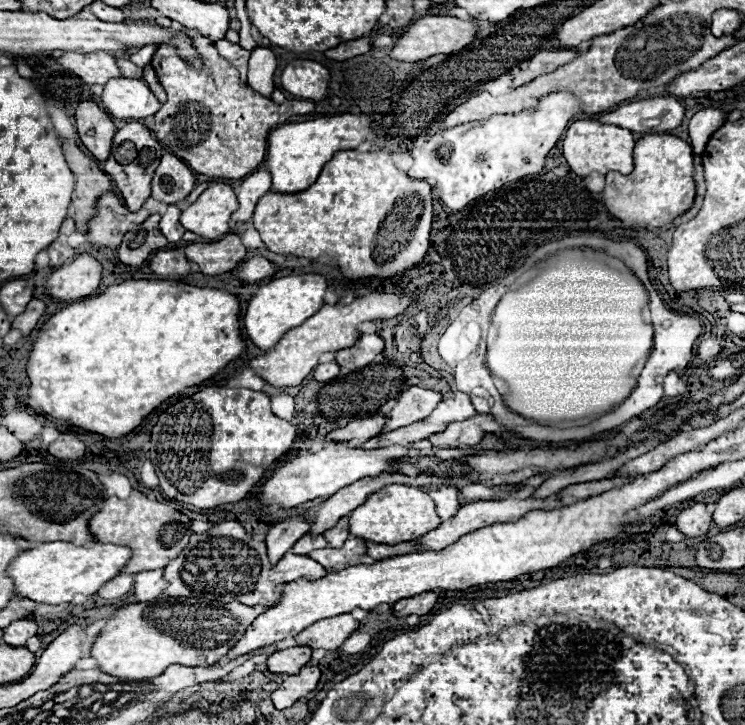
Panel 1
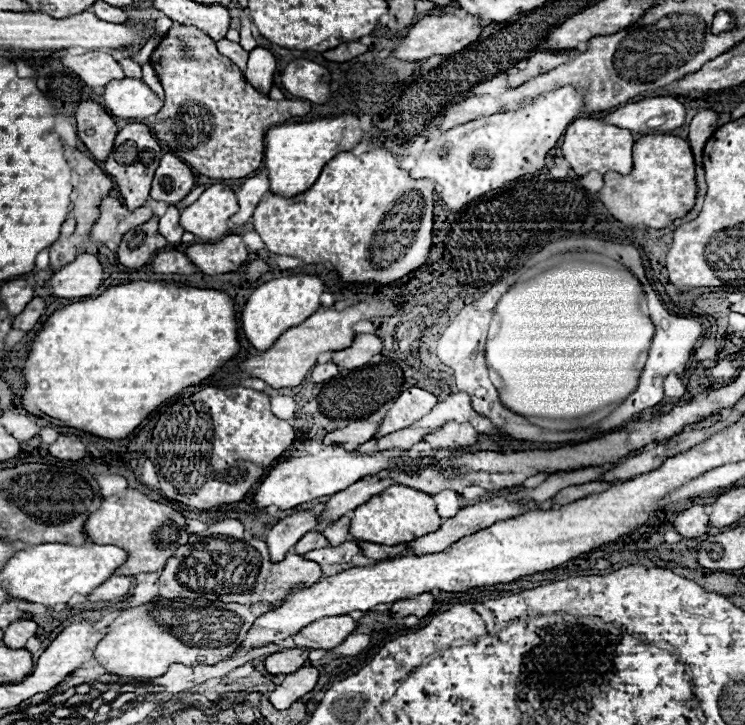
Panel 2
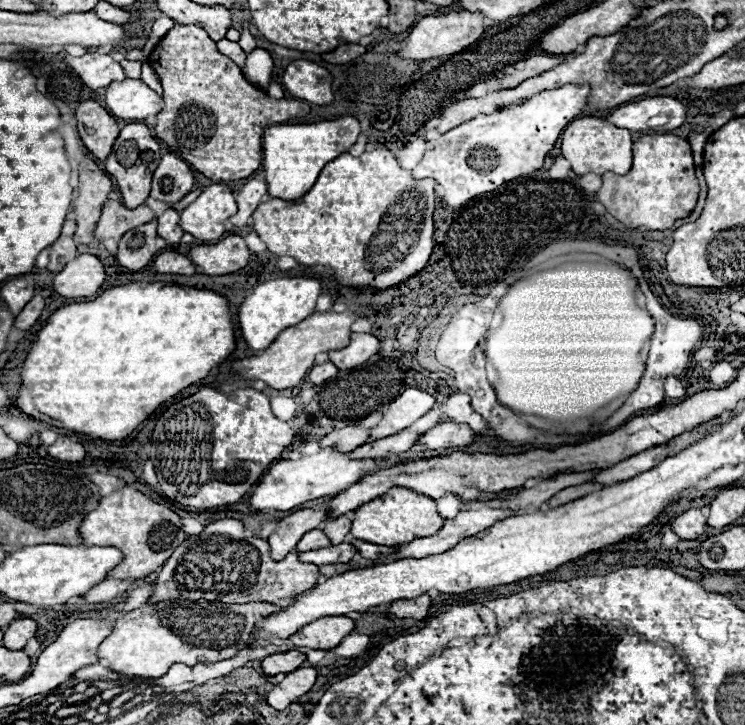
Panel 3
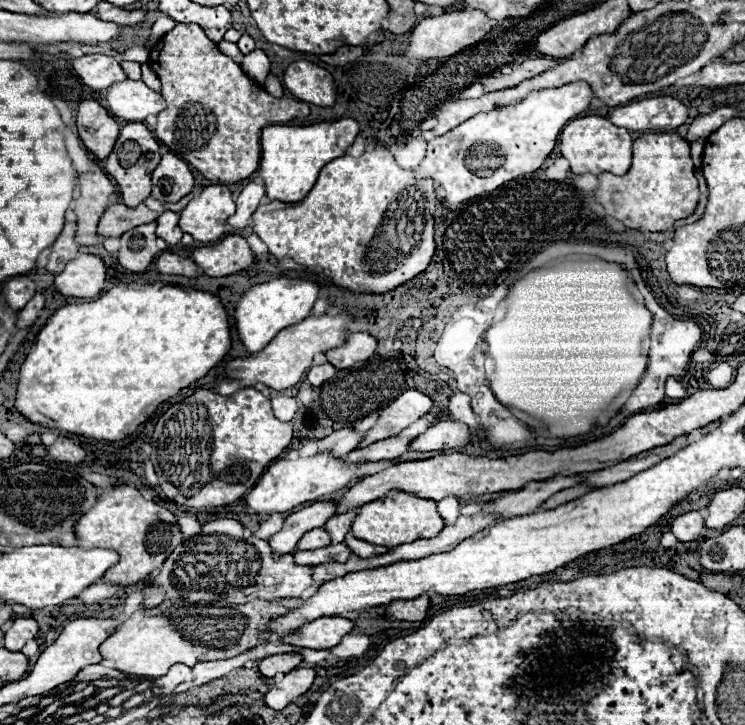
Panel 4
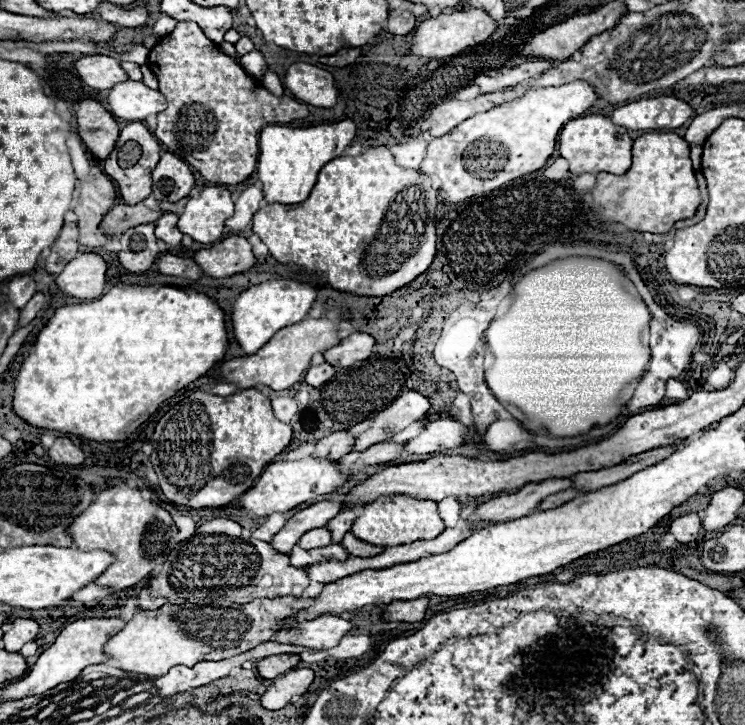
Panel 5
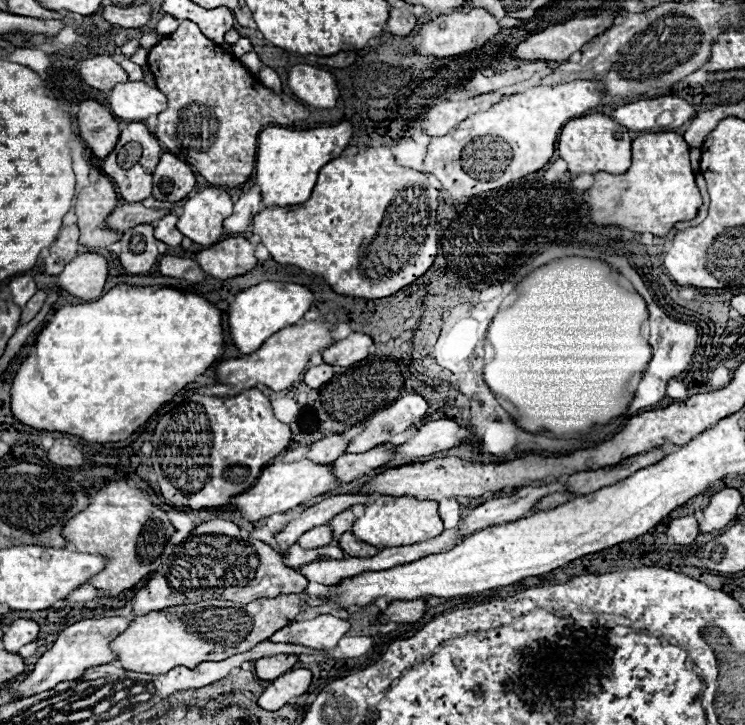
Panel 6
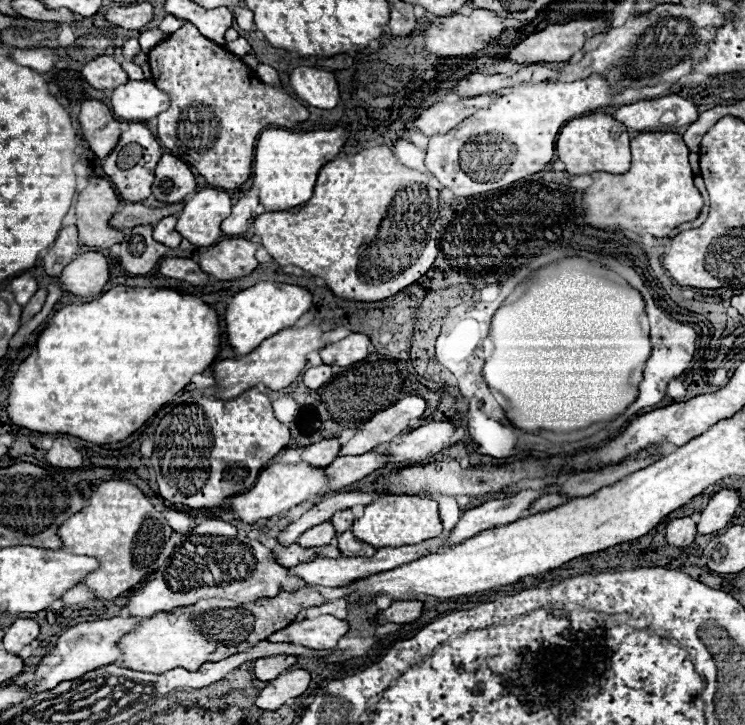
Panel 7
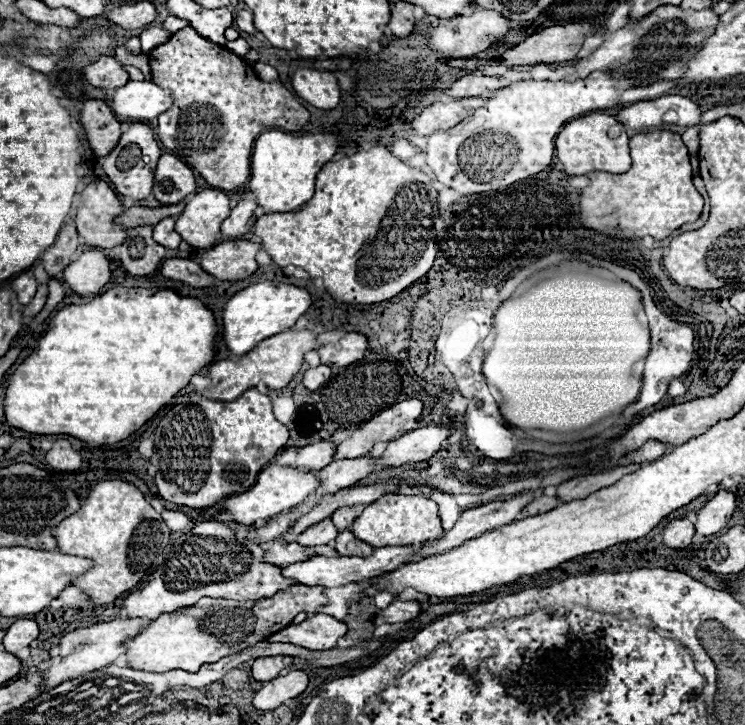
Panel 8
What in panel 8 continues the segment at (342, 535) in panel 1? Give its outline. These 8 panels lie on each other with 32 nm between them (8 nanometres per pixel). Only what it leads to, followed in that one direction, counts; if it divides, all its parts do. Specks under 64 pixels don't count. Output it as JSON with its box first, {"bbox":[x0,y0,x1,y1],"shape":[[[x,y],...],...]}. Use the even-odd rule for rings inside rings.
{"bbox":[332,508,356,532],"shape":[[[338,508],[334,514],[332,514],[332,522],[336,524],[338,532],[344,532],[352,526],[352,522],[356,520],[356,514],[354,514],[354,508]]]}

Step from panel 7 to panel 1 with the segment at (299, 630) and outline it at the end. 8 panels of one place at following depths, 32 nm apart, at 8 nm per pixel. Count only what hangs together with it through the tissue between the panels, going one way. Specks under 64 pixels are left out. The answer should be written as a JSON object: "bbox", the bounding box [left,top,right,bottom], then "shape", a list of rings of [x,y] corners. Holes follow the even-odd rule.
{"bbox":[296,614,360,652],"shape":[[[350,614],[344,616],[334,616],[328,620],[318,620],[316,624],[308,626],[304,632],[296,636],[296,644],[304,644],[310,648],[324,648],[328,652],[338,650],[344,640],[356,632],[360,622],[352,618]]]}

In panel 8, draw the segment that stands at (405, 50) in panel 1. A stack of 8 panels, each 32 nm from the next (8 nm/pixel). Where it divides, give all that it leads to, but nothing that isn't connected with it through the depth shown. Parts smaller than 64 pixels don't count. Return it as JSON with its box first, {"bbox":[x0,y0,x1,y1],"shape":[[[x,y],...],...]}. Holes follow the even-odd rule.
{"bbox":[428,10,508,56],"shape":[[[474,10],[470,16],[454,16],[448,20],[440,20],[440,24],[436,28],[430,28],[428,32],[428,48],[434,52],[442,52],[442,54],[452,54],[452,52],[460,52],[460,56],[472,56],[476,52],[486,50],[492,42],[496,42],[500,36],[504,36],[508,32],[508,20],[502,18],[498,12],[494,10]]]}

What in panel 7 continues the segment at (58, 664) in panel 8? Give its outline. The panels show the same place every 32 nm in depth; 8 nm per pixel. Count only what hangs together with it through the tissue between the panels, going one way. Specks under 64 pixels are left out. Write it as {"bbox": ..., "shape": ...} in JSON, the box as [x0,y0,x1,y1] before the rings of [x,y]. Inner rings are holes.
{"bbox":[24,618,136,694],"shape":[[[106,618],[106,620],[92,620],[92,622],[80,622],[68,630],[64,630],[54,646],[52,652],[48,652],[40,664],[36,666],[34,674],[30,680],[26,680],[24,688],[28,688],[30,692],[38,694],[44,690],[52,690],[54,686],[58,686],[60,682],[66,680],[76,680],[82,678],[82,674],[86,674],[88,670],[96,670],[100,666],[112,664],[116,662],[116,656],[120,656],[120,650],[116,648],[116,642],[120,640],[120,636],[124,636],[126,632],[130,632],[136,626],[136,618]]]}

